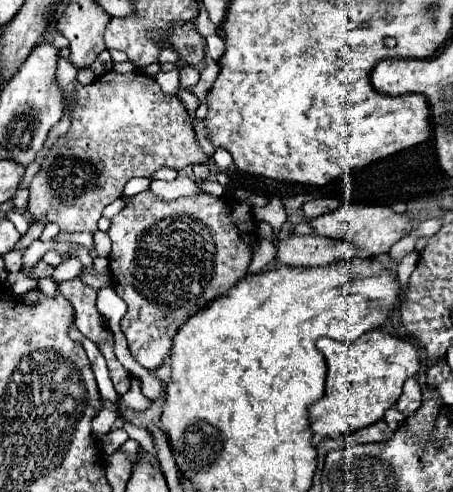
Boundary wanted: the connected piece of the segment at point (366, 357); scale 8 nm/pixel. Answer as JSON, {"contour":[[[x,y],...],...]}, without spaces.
{"contour":[[[372,329],[354,343],[320,337],[316,347],[324,353],[328,371],[326,393],[310,407],[310,425],[312,431],[322,437],[352,433],[382,419],[386,409],[398,401],[404,381],[420,371],[418,345],[384,329]]]}

